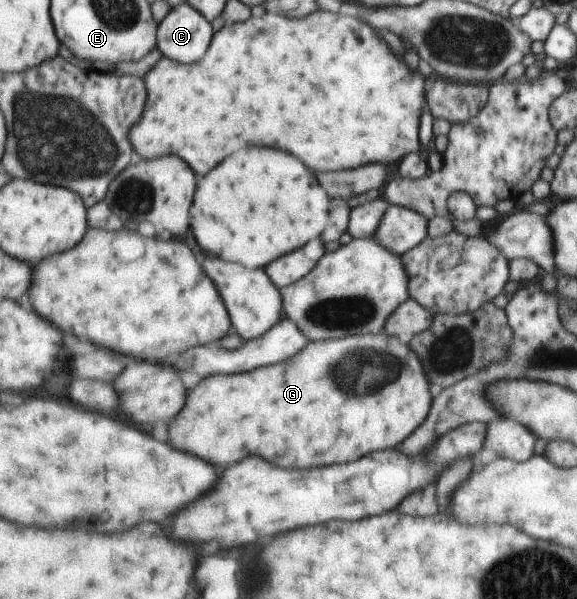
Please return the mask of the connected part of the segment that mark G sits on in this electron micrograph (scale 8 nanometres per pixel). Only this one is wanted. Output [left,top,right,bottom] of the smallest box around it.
[168,332,430,467]

